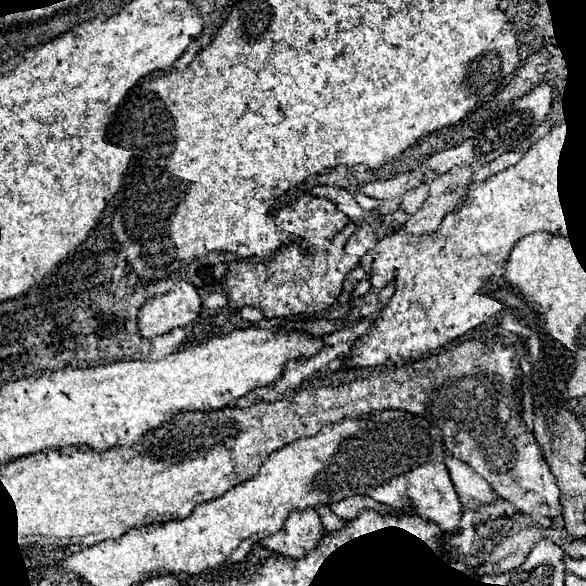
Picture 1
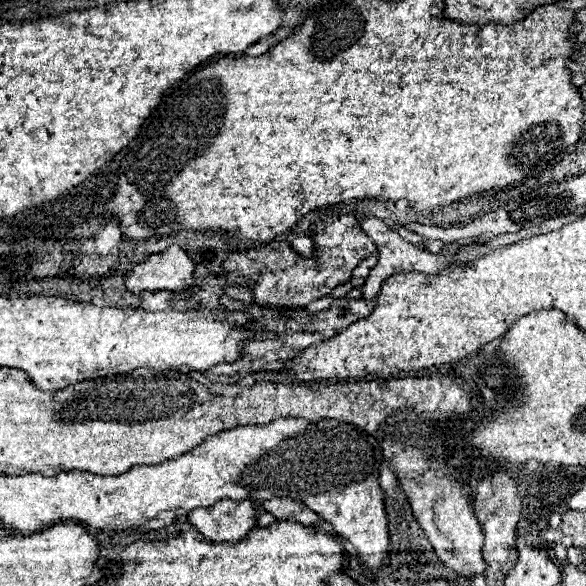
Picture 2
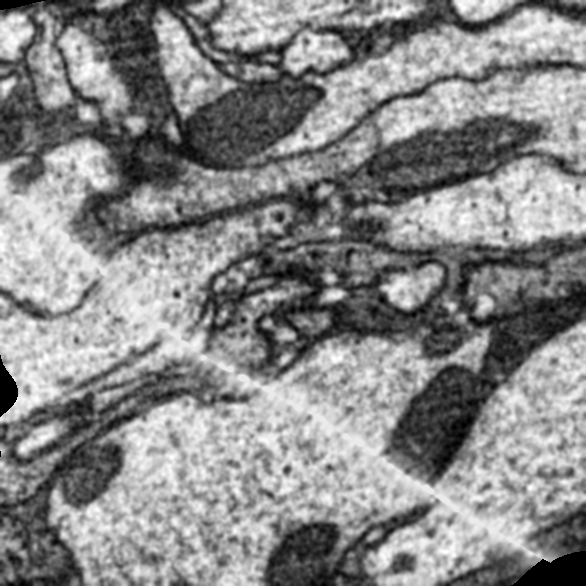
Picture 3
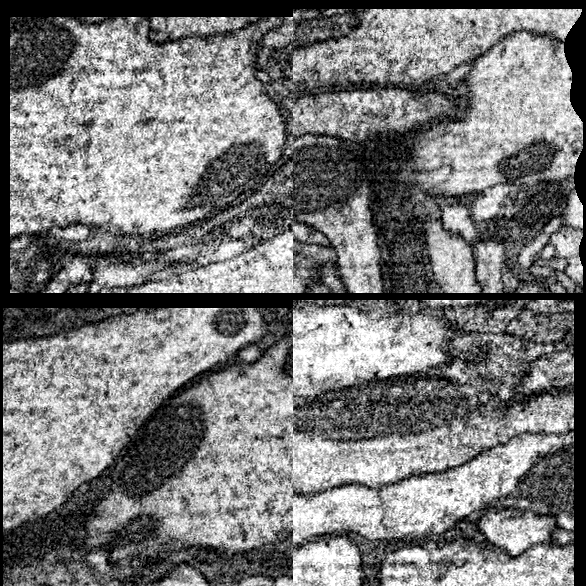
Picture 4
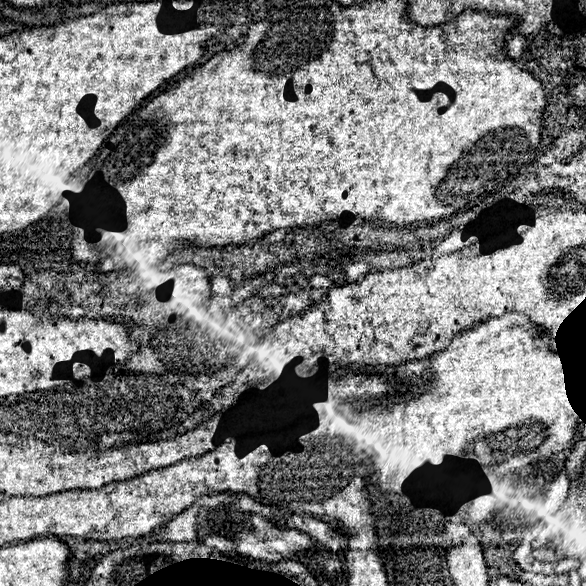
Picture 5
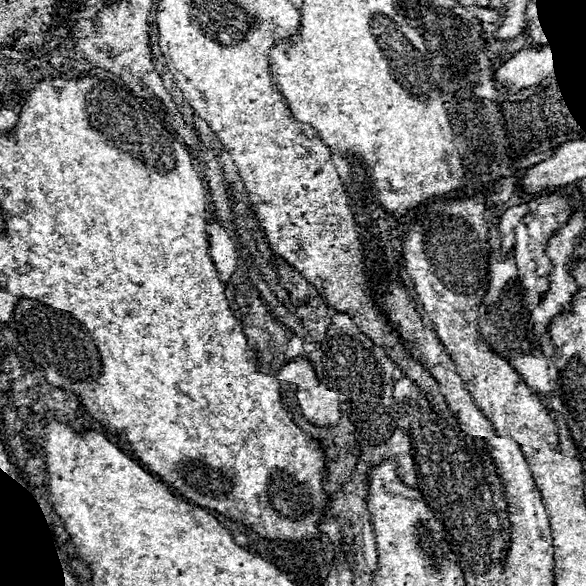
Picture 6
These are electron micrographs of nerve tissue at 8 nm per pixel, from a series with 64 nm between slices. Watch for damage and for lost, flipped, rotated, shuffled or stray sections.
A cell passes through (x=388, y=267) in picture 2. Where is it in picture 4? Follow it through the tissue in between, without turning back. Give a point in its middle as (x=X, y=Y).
(x=111, y=272)

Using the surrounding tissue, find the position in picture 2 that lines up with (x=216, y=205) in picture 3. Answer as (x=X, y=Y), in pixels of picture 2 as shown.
(x=351, y=386)

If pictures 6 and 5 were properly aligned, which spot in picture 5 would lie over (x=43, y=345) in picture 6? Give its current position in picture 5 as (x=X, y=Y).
(x=287, y=23)

